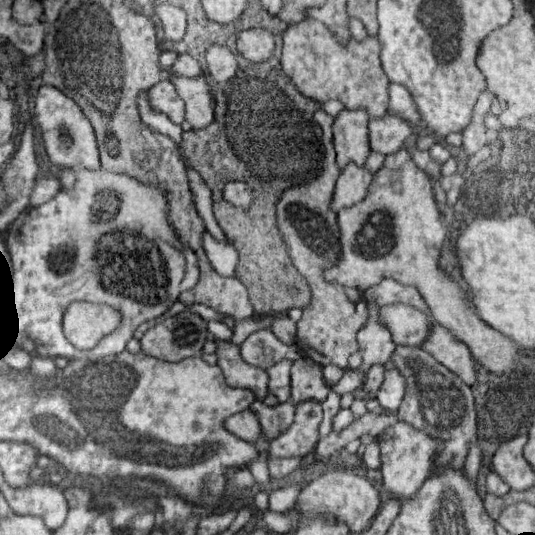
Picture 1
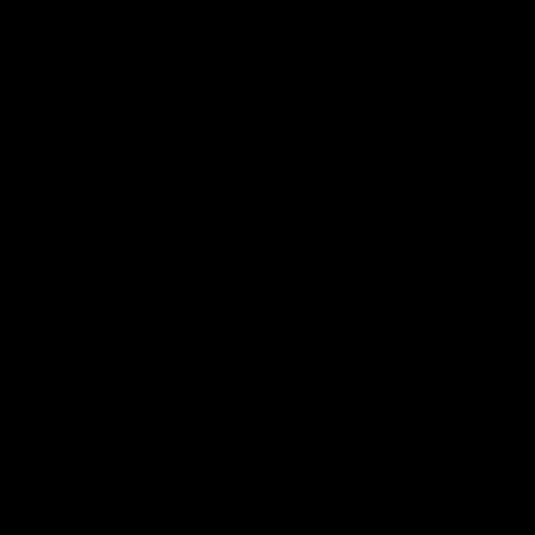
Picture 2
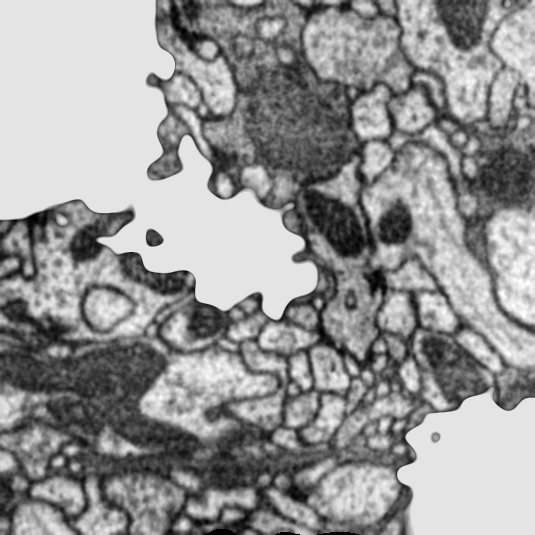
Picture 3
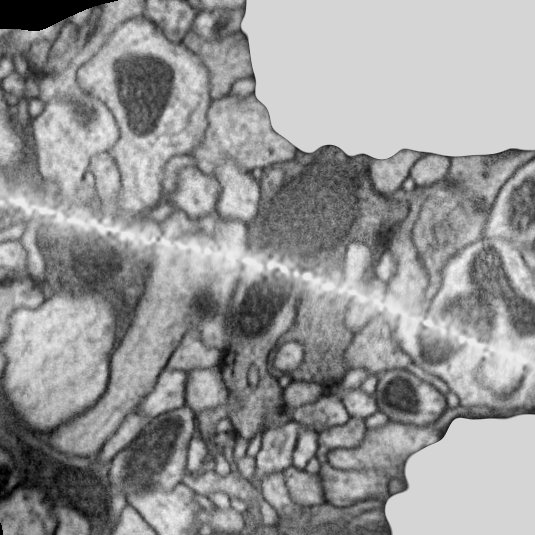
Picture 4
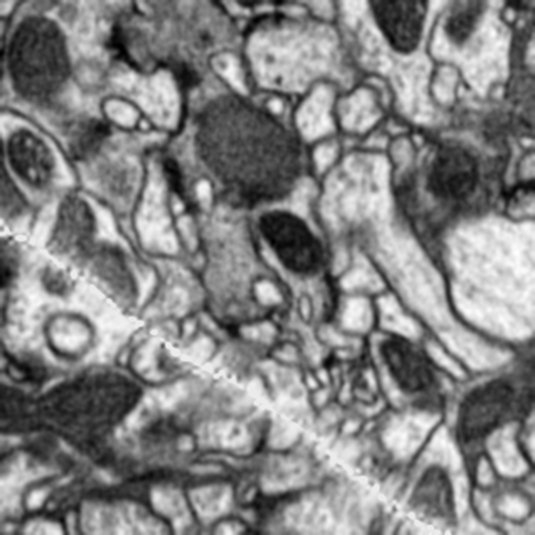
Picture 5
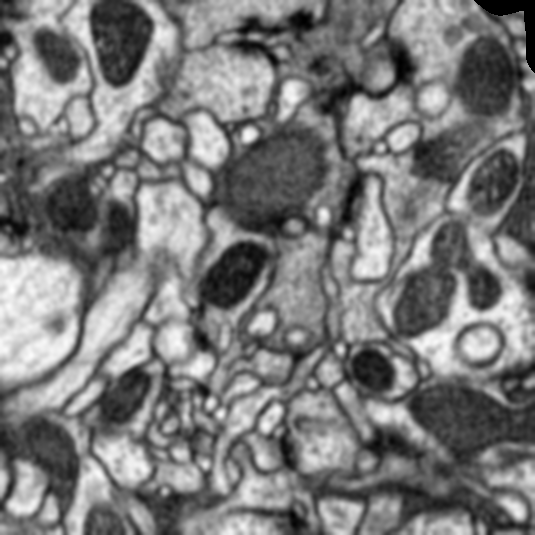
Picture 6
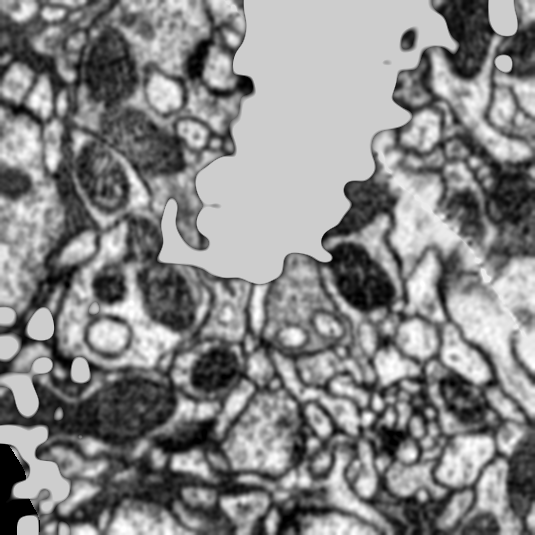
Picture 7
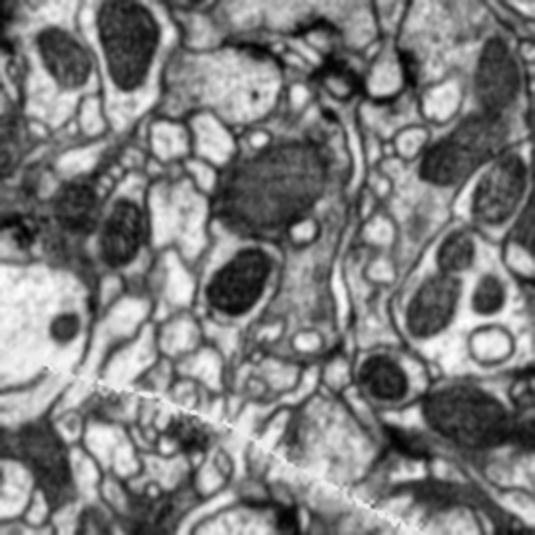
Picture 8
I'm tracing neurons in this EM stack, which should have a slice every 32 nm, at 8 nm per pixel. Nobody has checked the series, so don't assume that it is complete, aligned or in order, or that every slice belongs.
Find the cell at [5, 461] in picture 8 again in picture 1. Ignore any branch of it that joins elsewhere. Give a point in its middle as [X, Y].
[508, 461]

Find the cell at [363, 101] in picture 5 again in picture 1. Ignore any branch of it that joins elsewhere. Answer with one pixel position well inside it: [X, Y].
[386, 136]

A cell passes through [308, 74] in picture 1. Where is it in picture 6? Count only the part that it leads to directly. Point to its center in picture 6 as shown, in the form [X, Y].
[235, 83]

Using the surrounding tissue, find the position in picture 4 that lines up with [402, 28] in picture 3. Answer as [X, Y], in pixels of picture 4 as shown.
[206, 111]

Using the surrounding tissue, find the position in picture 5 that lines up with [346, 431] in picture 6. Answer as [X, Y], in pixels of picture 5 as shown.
[202, 414]

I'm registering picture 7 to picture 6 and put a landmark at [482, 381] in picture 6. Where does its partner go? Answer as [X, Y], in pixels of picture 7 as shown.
[106, 375]

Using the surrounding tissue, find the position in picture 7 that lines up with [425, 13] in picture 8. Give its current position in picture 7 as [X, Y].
[183, 5]

